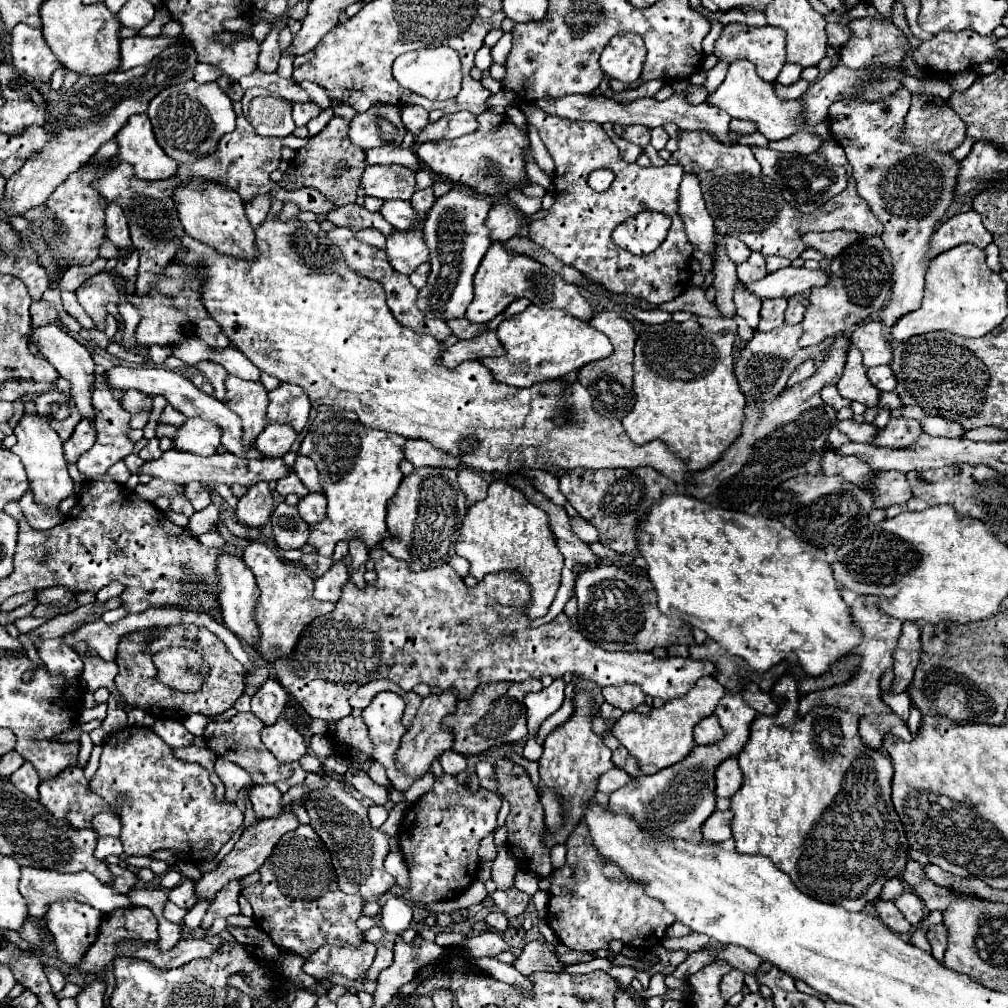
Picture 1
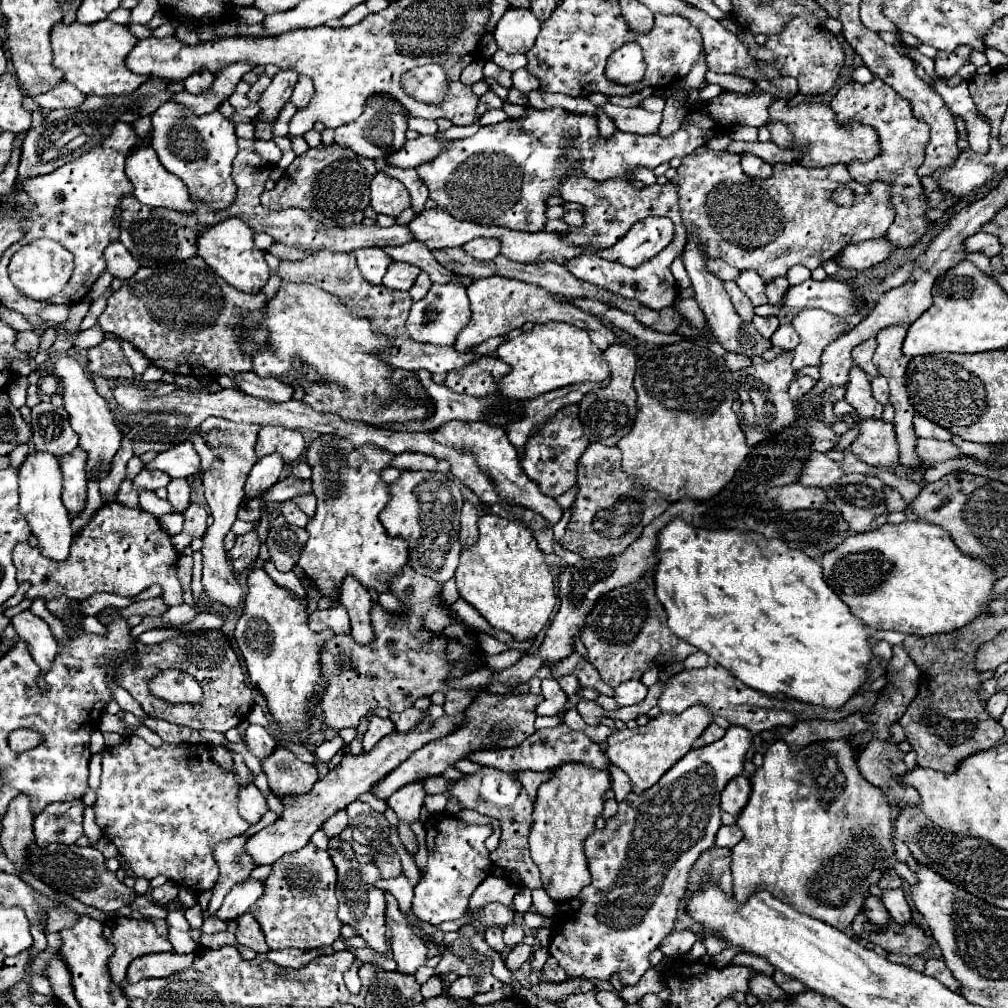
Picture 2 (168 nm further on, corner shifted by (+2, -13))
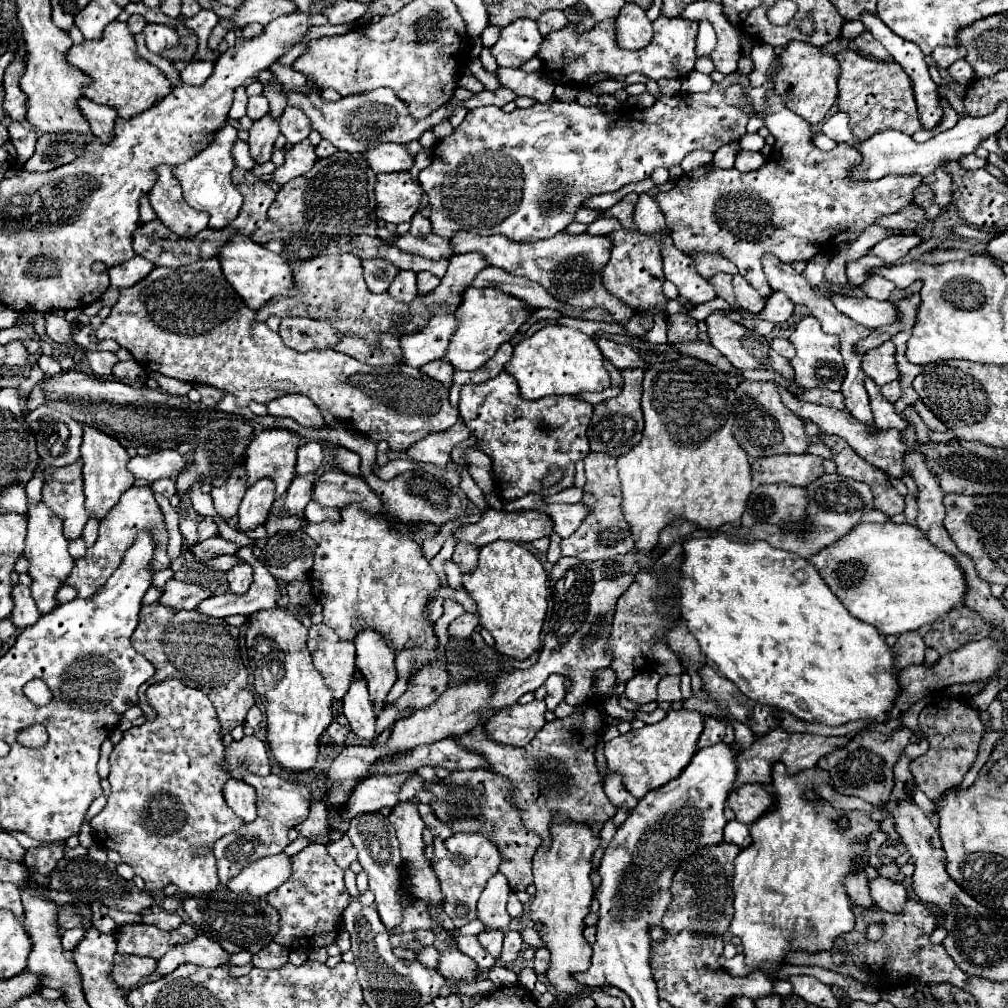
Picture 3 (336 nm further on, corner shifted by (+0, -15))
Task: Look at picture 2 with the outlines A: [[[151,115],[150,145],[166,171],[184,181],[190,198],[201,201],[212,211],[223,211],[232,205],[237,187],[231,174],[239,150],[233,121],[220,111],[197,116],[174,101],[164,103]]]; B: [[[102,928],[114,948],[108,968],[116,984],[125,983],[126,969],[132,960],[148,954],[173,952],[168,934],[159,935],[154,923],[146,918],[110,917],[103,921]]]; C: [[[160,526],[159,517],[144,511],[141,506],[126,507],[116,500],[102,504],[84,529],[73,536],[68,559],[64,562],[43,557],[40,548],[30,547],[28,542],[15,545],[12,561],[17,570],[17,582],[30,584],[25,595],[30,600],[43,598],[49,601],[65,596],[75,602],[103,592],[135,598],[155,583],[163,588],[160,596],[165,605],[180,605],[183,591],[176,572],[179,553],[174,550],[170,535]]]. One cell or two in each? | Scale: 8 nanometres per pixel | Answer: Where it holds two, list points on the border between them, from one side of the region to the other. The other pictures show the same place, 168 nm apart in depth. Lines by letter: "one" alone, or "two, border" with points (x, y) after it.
A: one
B: one
C: one

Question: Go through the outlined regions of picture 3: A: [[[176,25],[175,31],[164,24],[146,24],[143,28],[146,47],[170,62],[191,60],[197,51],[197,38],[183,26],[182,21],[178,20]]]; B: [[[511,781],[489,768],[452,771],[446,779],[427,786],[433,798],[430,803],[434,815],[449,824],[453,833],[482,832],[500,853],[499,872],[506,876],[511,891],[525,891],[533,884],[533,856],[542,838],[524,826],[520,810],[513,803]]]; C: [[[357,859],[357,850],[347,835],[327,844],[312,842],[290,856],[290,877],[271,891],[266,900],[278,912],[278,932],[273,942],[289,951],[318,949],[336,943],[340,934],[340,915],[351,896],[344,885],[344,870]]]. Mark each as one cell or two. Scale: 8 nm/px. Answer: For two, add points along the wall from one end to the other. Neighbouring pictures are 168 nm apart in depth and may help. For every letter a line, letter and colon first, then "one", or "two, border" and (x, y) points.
A: two, border (177, 30), (178, 43), (176, 47), (169, 49), (162, 55)
B: one
C: two, border (325, 845), (329, 855), (344, 869)

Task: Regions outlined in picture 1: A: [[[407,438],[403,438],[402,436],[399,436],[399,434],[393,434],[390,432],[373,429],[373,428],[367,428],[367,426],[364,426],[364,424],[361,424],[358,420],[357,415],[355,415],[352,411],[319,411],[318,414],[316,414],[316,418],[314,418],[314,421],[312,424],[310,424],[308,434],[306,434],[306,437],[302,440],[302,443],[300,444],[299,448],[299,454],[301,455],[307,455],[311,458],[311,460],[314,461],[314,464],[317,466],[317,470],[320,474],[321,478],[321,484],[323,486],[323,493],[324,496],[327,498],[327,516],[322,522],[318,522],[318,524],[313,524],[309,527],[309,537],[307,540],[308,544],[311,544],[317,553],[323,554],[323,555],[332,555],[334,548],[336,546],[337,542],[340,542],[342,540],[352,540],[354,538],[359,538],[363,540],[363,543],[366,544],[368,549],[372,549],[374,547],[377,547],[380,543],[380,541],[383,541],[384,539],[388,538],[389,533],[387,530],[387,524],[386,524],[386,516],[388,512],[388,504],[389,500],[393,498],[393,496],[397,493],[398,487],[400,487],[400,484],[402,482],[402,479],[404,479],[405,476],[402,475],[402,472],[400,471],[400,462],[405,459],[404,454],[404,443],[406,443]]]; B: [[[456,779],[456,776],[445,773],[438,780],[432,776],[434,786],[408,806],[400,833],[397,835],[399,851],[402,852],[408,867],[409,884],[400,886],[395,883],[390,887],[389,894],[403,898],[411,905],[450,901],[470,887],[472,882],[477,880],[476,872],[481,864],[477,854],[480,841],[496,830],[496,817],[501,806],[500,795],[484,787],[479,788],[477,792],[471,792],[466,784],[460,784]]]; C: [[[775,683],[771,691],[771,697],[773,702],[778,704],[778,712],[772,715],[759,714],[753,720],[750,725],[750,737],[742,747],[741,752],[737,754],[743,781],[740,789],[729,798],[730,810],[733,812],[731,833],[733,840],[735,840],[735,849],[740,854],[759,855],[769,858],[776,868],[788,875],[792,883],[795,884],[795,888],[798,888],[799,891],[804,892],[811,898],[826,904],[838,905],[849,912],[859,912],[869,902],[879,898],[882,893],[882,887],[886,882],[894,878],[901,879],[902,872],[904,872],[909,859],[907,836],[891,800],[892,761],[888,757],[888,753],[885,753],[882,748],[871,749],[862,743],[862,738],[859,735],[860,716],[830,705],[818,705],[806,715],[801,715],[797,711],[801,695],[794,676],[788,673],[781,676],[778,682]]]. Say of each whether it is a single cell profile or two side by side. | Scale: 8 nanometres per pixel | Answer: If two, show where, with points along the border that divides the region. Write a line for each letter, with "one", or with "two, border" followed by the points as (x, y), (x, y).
A: one
B: one
C: one

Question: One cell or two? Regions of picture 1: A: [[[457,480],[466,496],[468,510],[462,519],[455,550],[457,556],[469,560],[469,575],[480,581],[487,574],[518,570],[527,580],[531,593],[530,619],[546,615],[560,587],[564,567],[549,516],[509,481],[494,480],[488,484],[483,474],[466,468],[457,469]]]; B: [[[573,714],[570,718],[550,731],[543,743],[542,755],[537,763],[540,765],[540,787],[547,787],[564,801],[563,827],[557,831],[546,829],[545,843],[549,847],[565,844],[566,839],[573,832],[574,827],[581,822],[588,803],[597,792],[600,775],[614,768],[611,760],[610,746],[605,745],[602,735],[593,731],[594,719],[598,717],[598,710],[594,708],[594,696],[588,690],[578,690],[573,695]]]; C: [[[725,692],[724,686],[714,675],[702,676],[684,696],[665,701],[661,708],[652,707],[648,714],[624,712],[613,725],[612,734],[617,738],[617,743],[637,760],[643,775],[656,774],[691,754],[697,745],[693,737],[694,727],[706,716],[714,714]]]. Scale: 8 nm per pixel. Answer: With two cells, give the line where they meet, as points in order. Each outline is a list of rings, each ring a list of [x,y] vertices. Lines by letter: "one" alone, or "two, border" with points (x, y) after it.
A: two, border (489, 484), (486, 494), (468, 507)
B: one
C: one

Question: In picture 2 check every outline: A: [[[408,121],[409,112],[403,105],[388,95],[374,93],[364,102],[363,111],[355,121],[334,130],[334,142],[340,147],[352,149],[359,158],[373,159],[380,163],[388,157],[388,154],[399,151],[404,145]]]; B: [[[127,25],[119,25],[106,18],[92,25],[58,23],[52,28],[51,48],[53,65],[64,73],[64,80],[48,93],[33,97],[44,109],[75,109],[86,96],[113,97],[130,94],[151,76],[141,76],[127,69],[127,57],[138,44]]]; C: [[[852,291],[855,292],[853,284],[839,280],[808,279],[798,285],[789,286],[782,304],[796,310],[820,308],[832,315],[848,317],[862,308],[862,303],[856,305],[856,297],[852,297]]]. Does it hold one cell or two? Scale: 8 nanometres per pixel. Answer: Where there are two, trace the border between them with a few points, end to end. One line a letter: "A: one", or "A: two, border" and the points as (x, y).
A: one
B: two, border (62, 80), (73, 84), (86, 95)
C: one

